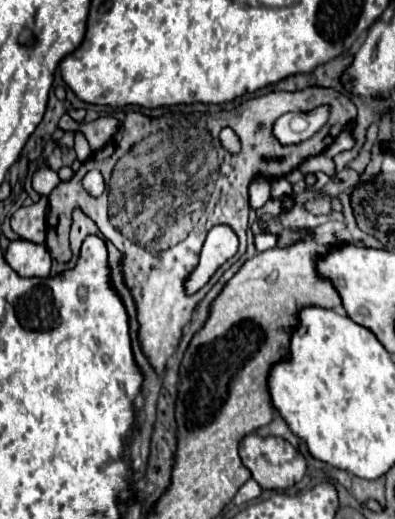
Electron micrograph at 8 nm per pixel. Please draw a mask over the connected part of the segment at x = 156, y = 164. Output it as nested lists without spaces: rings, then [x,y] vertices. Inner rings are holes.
[[[310,87],[298,93],[278,91],[264,97],[248,99],[248,103],[236,107],[232,115],[204,113],[192,117],[192,113],[178,111],[168,113],[160,119],[148,119],[140,113],[128,113],[126,121],[120,125],[120,131],[112,137],[112,141],[104,149],[96,151],[88,161],[84,161],[84,165],[74,173],[70,181],[58,183],[58,187],[48,195],[46,247],[50,255],[60,263],[66,263],[72,257],[68,245],[68,229],[72,211],[76,207],[80,207],[82,213],[86,213],[98,225],[102,235],[110,239],[124,257],[124,277],[138,305],[140,343],[150,363],[156,367],[158,373],[162,373],[166,359],[176,351],[182,329],[192,319],[196,305],[220,277],[218,271],[218,275],[214,275],[210,283],[198,293],[186,293],[184,283],[188,275],[198,267],[208,229],[216,223],[230,225],[240,239],[242,257],[246,253],[248,215],[252,211],[248,203],[250,183],[256,177],[274,181],[288,175],[292,169],[298,169],[308,157],[320,155],[326,147],[330,147],[336,135],[340,135],[340,131],[354,117],[356,105],[348,95],[318,87]],[[320,105],[330,107],[330,117],[314,137],[290,147],[282,147],[280,143],[276,143],[276,139],[272,137],[272,123],[280,115],[288,111],[308,113]],[[224,127],[232,127],[232,131],[238,135],[242,143],[240,153],[234,155],[222,147],[218,133]],[[88,169],[100,169],[106,181],[110,181],[110,191],[102,195],[108,197],[104,215],[98,213],[98,199],[88,195],[82,187],[82,177]]]

